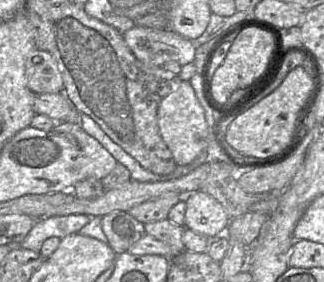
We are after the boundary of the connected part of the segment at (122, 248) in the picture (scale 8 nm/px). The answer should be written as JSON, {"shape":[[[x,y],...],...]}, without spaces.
{"shape":[[[114,211],[103,216],[101,227],[107,244],[116,256],[127,252],[146,234],[144,224],[125,211]]]}

